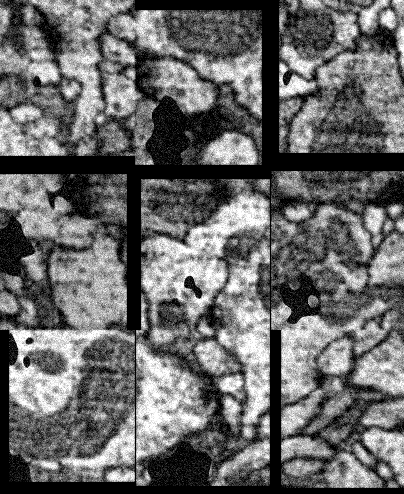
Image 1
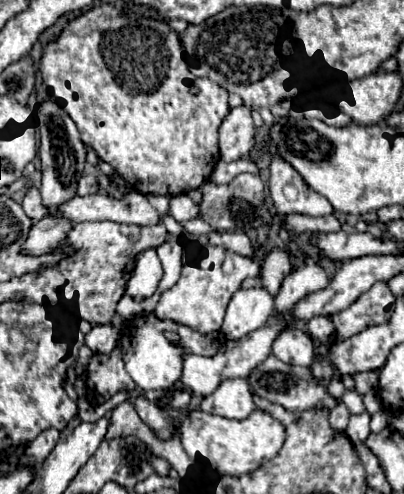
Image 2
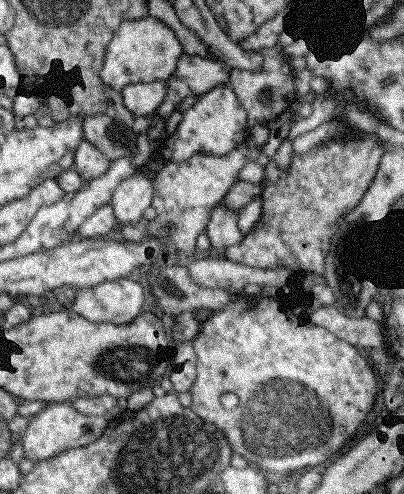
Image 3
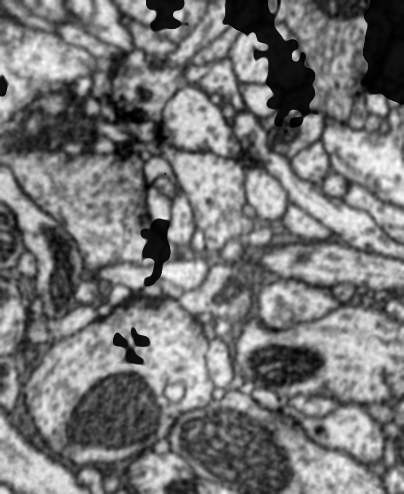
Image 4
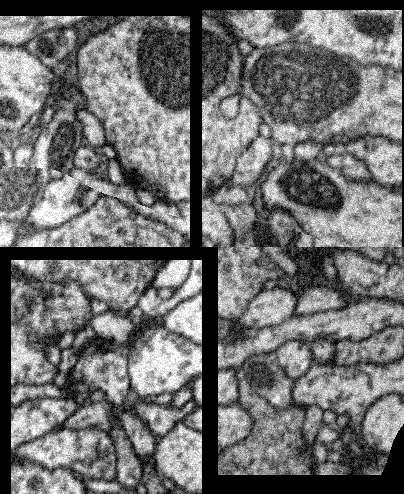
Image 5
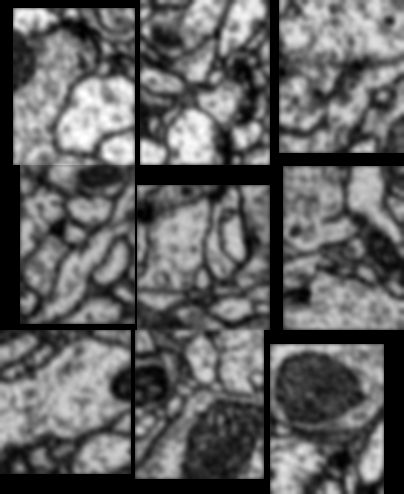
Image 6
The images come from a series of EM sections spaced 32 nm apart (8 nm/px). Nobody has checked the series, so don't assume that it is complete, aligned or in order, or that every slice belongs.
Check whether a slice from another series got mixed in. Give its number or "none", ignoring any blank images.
1

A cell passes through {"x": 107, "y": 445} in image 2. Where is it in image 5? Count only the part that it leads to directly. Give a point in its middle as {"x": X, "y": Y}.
{"x": 89, "y": 452}

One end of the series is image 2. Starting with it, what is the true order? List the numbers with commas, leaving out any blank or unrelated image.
2, 6, 5, 4, 3

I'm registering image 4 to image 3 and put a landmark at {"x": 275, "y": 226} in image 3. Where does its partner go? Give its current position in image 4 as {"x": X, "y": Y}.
{"x": 133, "y": 223}

